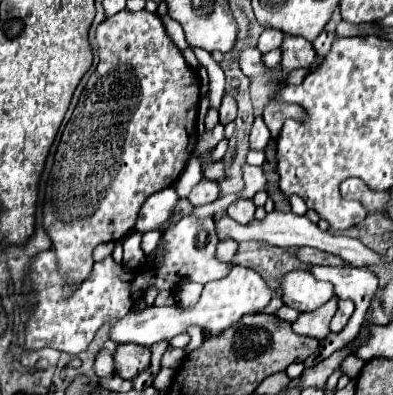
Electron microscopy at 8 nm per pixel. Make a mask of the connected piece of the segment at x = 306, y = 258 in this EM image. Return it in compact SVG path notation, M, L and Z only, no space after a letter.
M299 248L299 260L305 264L321 264L321 266L347 266L345 260L339 260L339 256L331 256L327 252L321 252L317 248Z

